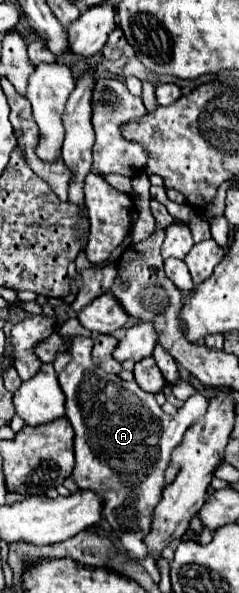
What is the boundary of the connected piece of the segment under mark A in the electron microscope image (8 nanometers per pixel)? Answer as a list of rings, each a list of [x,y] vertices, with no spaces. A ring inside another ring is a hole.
[[[74,337],[72,339],[72,361],[58,373],[60,387],[66,395],[66,417],[70,425],[74,427],[74,449],[76,449],[76,467],[74,467],[74,479],[80,489],[94,491],[102,499],[102,513],[108,519],[114,533],[120,537],[122,545],[128,549],[128,553],[142,561],[148,555],[148,547],[144,543],[144,537],[148,535],[152,527],[152,513],[156,509],[158,497],[162,495],[166,487],[166,469],[172,459],[172,451],[176,445],[184,439],[188,427],[196,423],[196,419],[204,417],[204,411],[208,409],[208,399],[199,392],[191,396],[176,415],[166,415],[160,405],[156,403],[152,393],[142,391],[134,381],[122,381],[116,373],[106,373],[102,367],[96,367],[90,357],[94,341],[90,337]]]

